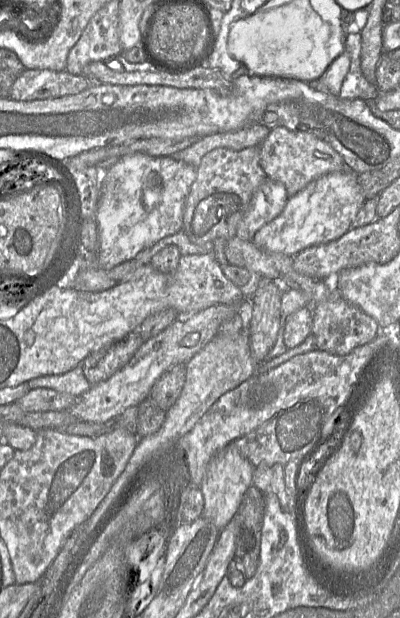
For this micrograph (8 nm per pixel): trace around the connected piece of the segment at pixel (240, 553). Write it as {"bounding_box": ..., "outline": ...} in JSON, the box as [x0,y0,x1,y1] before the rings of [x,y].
{"bounding_box":[233,485,264,579],"outline":[[[251,485],[233,517],[237,527],[233,561],[246,579],[252,578],[258,567],[264,509],[264,494]]]}

